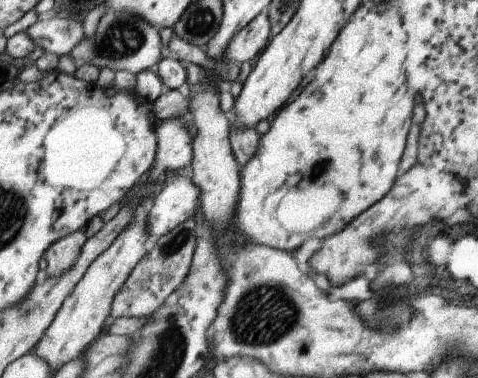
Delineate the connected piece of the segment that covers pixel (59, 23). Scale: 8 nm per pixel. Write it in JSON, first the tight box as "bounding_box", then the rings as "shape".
{"bounding_box":[24,18,85,57],"shape":[[[51,18],[36,21],[24,30],[36,42],[36,46],[58,57],[70,55],[71,50],[85,39],[83,22],[71,18]]]}

